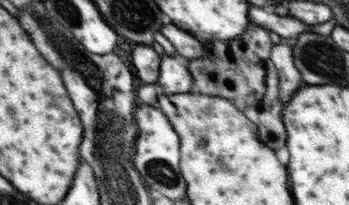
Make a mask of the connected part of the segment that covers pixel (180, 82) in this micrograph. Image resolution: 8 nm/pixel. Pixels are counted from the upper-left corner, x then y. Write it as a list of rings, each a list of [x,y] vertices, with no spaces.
[[[165,54],[161,59],[161,69],[159,69],[159,77],[157,83],[163,86],[165,93],[181,93],[183,91],[193,91],[193,78],[187,63],[184,59],[179,57],[171,57]]]

